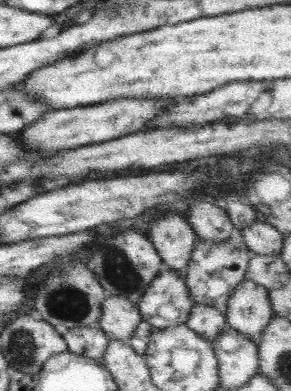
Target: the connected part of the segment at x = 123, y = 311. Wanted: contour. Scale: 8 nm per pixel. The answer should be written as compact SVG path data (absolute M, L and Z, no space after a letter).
M107 295L100 309L98 327L110 339L127 342L142 320L137 306L127 298Z

